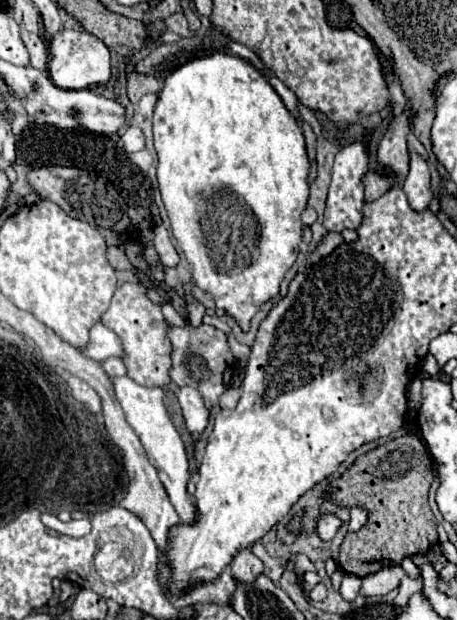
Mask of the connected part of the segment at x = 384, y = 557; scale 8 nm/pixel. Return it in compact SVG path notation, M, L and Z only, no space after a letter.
M403 435L367 451L355 459L355 463L337 479L329 483L329 499L341 507L363 507L367 511L367 523L357 533L347 533L339 549L339 565L345 573L365 577L383 567L401 565L405 557L427 553L431 545L439 541L437 521L427 503L427 493L433 483L433 465L423 441L417 435Z

